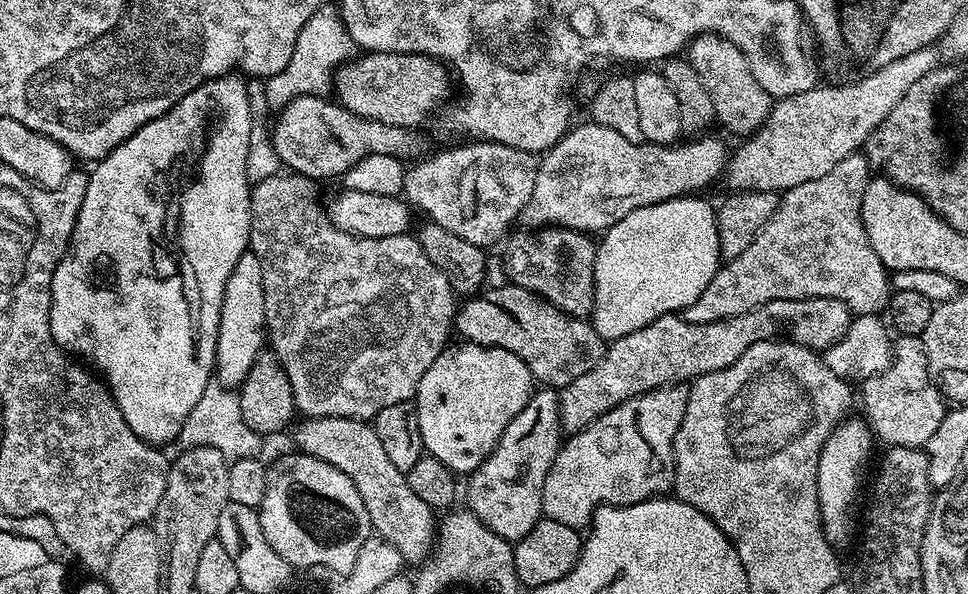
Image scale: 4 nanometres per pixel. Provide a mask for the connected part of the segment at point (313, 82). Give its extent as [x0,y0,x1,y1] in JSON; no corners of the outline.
[266,4,355,110]

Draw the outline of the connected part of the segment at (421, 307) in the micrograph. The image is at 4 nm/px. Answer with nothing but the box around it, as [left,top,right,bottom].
[248,174,458,421]

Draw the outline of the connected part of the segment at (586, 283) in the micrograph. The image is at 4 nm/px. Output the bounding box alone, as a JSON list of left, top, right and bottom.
[504,226,597,317]

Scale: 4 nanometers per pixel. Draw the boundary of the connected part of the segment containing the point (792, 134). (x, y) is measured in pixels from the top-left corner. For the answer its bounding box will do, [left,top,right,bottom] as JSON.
[726,47,938,194]

